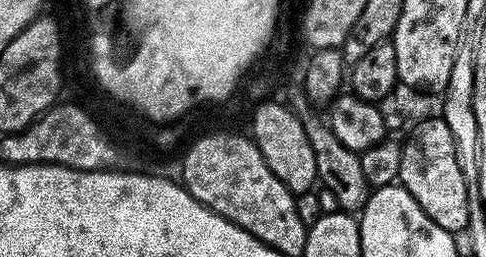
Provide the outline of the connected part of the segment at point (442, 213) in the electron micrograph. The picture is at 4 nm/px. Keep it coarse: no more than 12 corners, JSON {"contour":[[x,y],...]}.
{"contour":[[442,117],[401,145],[399,183],[439,227],[469,228],[467,183]]}

